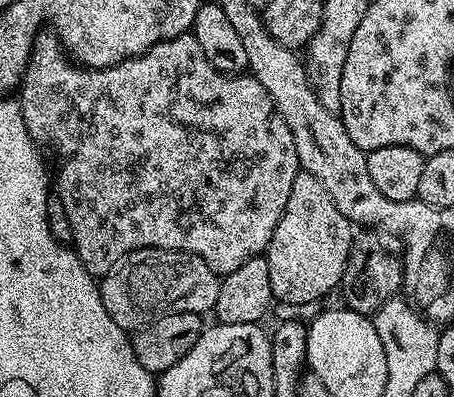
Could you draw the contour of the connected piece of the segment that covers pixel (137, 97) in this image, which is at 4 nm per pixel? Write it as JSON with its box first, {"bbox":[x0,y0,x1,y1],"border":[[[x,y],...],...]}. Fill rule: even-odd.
{"bbox":[20,32,300,276],"border":[[[39,32],[34,38],[34,51],[30,54],[26,71],[22,74],[21,93],[20,105],[22,107],[22,115],[24,116],[24,124],[28,128],[32,140],[43,147],[51,146],[54,150],[66,150],[66,159],[63,160],[62,167],[58,170],[58,178],[56,174],[56,198],[57,201],[58,198],[62,201],[62,210],[66,213],[67,224],[70,225],[71,240],[69,239],[69,241],[72,243],[72,249],[84,264],[84,268],[88,273],[95,276],[104,276],[132,252],[147,250],[148,248],[168,248],[169,250],[179,250],[180,252],[195,254],[196,256],[200,256],[200,260],[204,260],[204,264],[208,264],[208,268],[212,268],[214,273],[219,276],[236,272],[236,268],[240,268],[240,264],[244,264],[244,260],[252,260],[253,258],[265,255],[268,244],[272,240],[272,232],[276,232],[276,224],[280,224],[280,216],[288,204],[288,192],[292,192],[292,180],[296,180],[296,176],[300,173],[298,157],[296,156],[296,144],[292,140],[292,132],[288,132],[288,124],[284,124],[280,112],[275,108],[272,96],[268,92],[264,92],[264,84],[260,84],[260,80],[250,77],[249,73],[246,72],[235,76],[233,74],[222,74],[216,68],[212,68],[212,64],[208,64],[208,56],[204,56],[204,48],[200,48],[200,44],[195,40],[193,33],[187,32],[181,34],[178,38],[164,40],[152,48],[148,48],[146,53],[138,55],[137,58],[129,58],[123,62],[117,62],[115,66],[91,70],[71,61],[66,51],[62,49],[62,43],[58,41],[53,33]]]}

